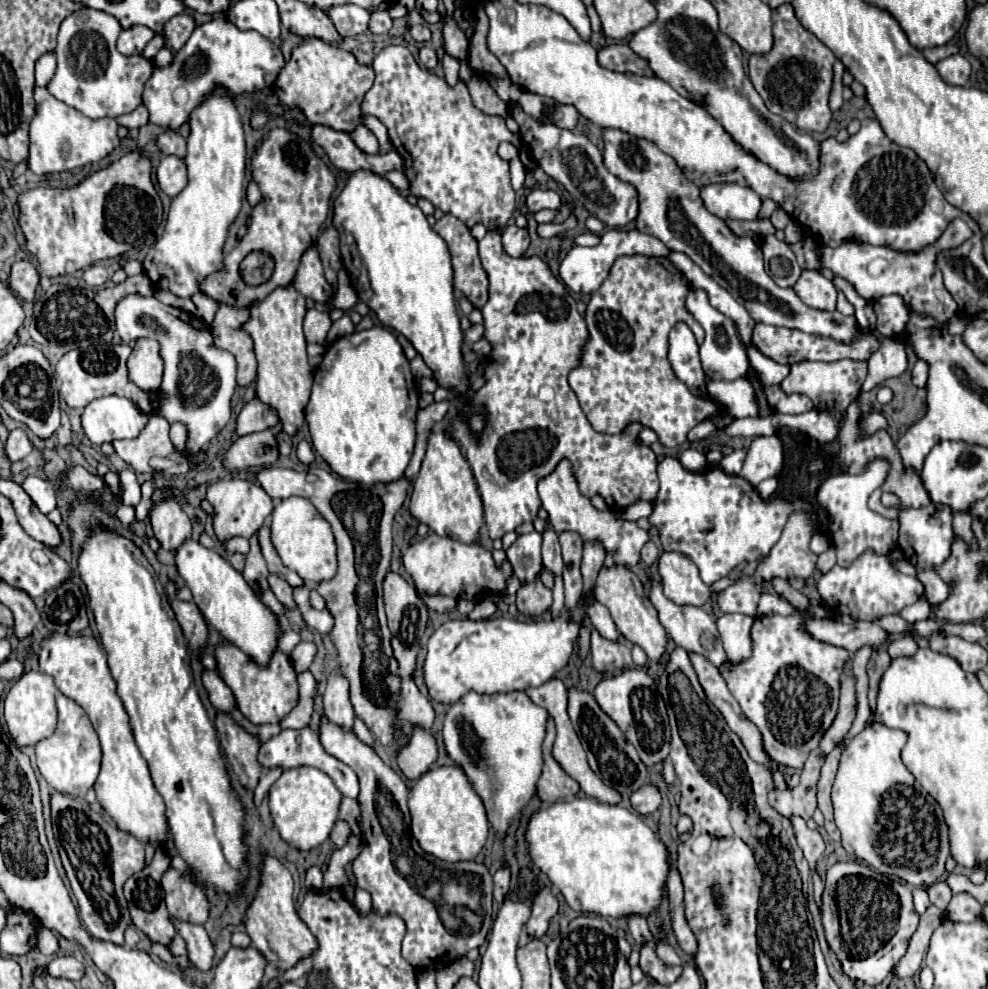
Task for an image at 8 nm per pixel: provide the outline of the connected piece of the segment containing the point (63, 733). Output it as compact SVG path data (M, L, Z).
M57 694L57 710L59 710L57 730L53 732L53 736L43 738L35 746L37 768L41 776L49 782L49 786L55 788L57 792L65 792L71 796L83 796L93 786L99 774L99 764L101 764L99 738L89 718L85 716L85 710L79 704L75 704L63 694Z

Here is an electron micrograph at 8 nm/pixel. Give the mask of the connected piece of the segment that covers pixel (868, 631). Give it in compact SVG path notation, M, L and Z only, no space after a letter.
M807 618L803 626L815 640L845 648L849 654L855 654L865 644L877 648L887 640L887 632L881 630L875 622L855 622L847 626L831 618Z

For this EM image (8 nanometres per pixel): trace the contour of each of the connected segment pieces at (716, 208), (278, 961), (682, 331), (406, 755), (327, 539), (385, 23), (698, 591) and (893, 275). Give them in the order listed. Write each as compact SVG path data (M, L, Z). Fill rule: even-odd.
M719 182L701 188L701 200L707 212L725 220L757 220L761 210L761 196L737 182Z
M267 856L263 862L263 884L257 892L257 898L247 910L247 934L253 942L253 946L261 952L261 956L273 964L277 970L289 970L297 966L301 960L309 958L317 952L319 944L317 938L309 932L307 924L297 916L295 904L293 904L293 880L289 870L275 858Z
M677 324L669 334L669 360L677 378L693 392L707 392L707 378L699 362L699 346L687 324Z
M415 726L405 746L397 752L397 764L409 780L417 780L437 762L437 754L435 736L423 726Z
M285 498L273 510L271 542L283 560L283 564L295 570L307 584L319 584L329 580L337 572L335 560L335 540L329 524L321 520L321 514L305 498Z
M375 10L375 12L371 12L369 32L371 34L385 34L385 32L389 32L391 24L393 24L393 20L387 10Z
M663 552L659 558L663 592L675 604L703 606L713 590L701 582L697 566L681 552Z
M953 220L947 226L947 230L939 236L939 240L921 248L919 252L899 252L887 246L871 246L871 244L855 244L855 242L845 242L837 248L829 248L829 246L817 246L817 242L811 236L805 236L801 242L793 244L791 250L795 252L801 268L817 270L819 266L827 266L833 270L833 274L851 282L857 294L869 302L871 298L877 300L885 294L899 294L905 298L907 304L911 304L913 310L931 314L941 322L949 322L949 318L957 312L957 302L943 286L943 276L937 266L937 254L949 248L957 248L969 238L971 238L969 226L963 220ZM817 250L823 254L821 260L817 260Z

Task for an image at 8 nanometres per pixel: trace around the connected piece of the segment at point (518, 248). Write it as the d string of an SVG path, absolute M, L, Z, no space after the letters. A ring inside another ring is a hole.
M507 224L503 230L501 230L501 236L503 236L503 248L509 256L517 258L521 256L527 246L529 246L529 234L525 228L519 228L515 224Z

